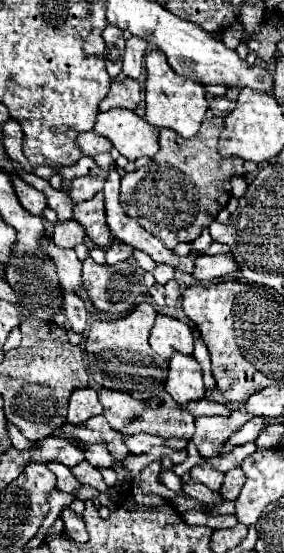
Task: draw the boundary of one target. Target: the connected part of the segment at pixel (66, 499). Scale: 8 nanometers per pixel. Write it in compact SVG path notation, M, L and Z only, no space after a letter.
M52 490L52 492L48 494L50 514L44 518L44 522L42 522L42 526L40 526L38 532L46 532L46 530L56 522L56 518L60 516L60 510L62 510L64 506L70 506L74 500L76 500L76 498L74 498L72 494L66 494L66 492L60 492L60 490Z

